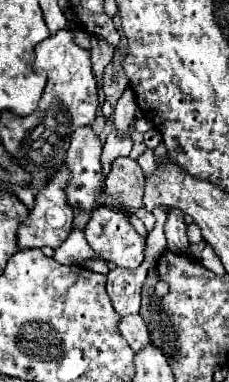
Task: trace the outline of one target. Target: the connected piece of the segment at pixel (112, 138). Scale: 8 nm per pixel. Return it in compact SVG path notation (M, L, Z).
M111 132L107 136L107 142L103 146L103 156L101 156L101 164L103 164L103 178L105 174L109 172L109 164L119 158L119 156L129 156L133 144L131 144L131 138L129 134L125 138L121 138L117 132Z

